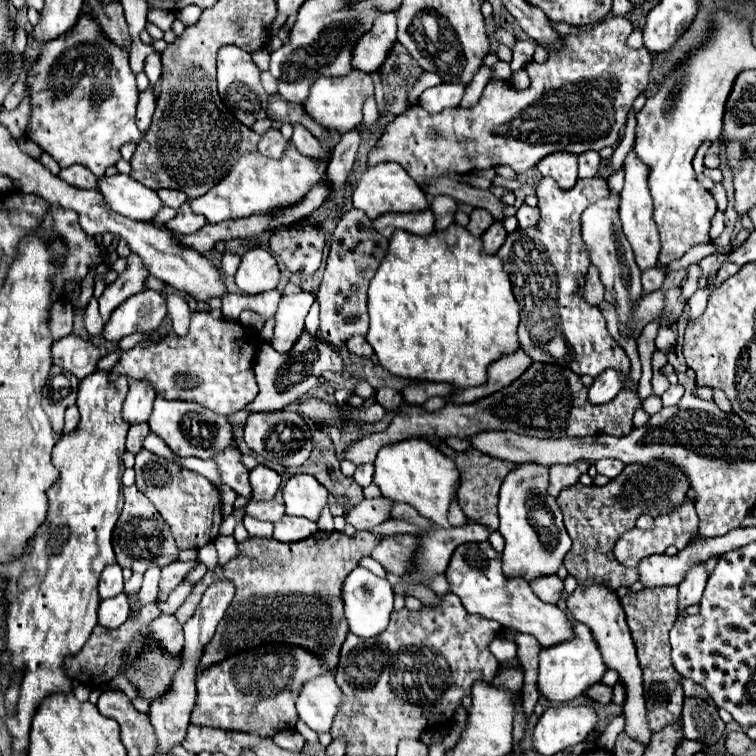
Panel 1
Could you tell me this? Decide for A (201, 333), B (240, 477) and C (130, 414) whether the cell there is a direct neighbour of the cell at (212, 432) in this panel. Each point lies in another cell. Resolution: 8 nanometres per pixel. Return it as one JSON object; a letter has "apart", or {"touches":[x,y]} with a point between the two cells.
{"A":{"touches":[193,402]},"B":{"touches":[220,449]},"C":{"touches":[152,408]}}

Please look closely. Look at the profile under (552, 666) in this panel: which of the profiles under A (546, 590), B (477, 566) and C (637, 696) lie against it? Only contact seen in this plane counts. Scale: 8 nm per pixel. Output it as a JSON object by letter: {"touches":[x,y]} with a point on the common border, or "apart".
{"A":"apart","B":{"touches":[561,641]},"C":{"touches":[595,641]}}

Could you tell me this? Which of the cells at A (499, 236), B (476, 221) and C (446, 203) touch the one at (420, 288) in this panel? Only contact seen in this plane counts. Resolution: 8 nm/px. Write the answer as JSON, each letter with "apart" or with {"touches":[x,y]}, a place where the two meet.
{"A":{"touches":[484,249]},"B":{"touches":[471,232]},"C":{"touches":[445,228]}}

